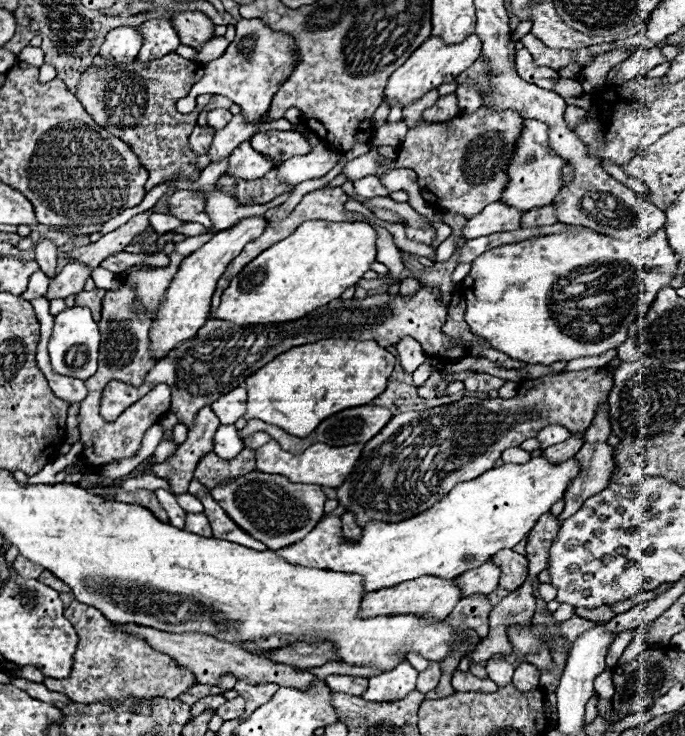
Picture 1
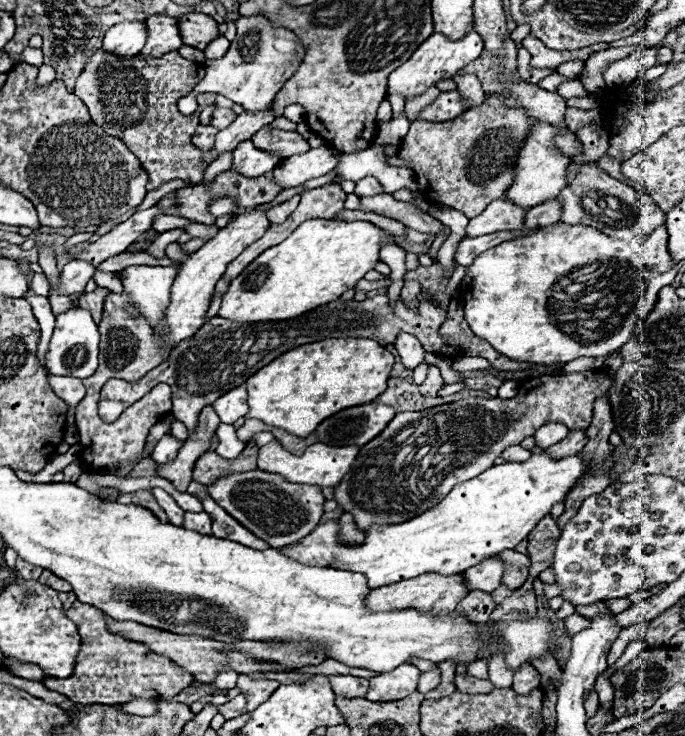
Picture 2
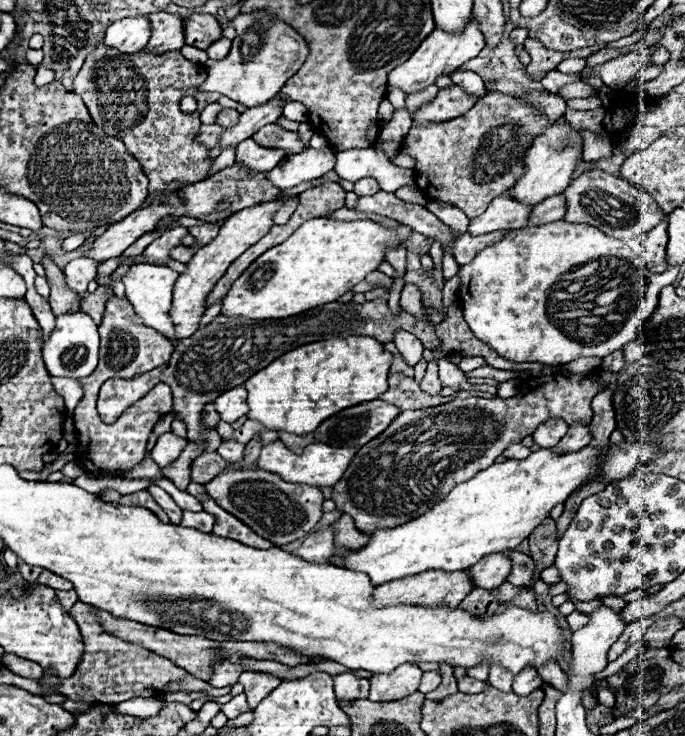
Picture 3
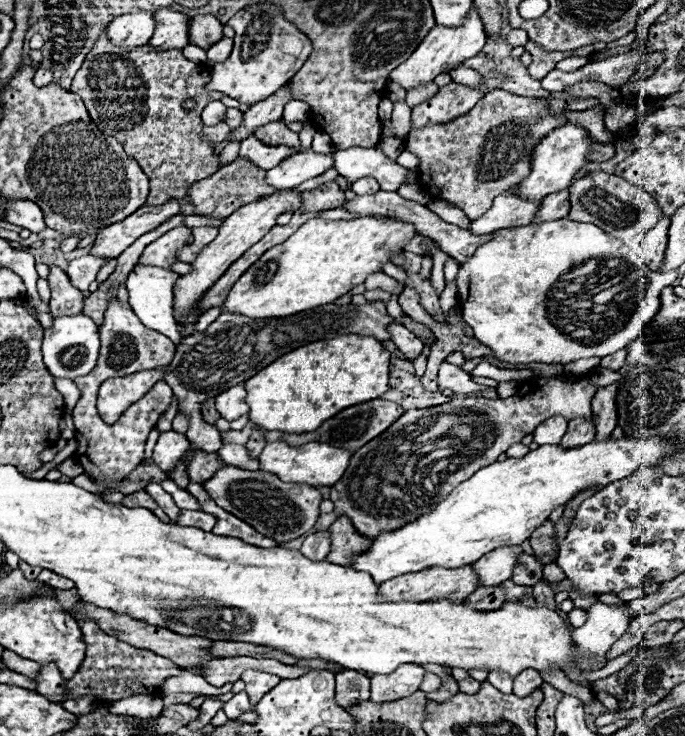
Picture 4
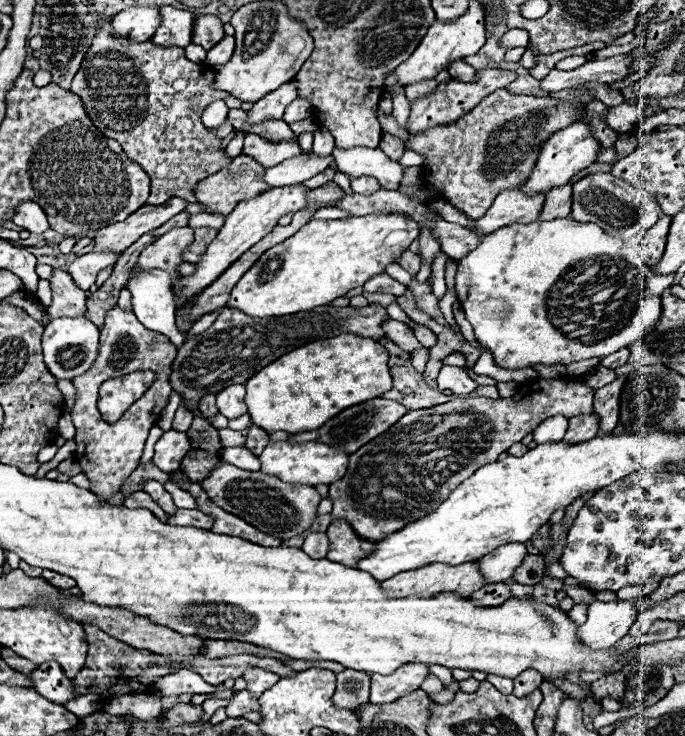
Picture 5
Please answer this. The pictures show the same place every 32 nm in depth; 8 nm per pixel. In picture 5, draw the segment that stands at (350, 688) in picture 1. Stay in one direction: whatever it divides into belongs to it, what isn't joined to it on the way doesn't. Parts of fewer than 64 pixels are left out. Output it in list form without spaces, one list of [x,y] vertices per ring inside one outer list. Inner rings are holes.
[[[344,670],[336,674],[336,692],[334,692],[334,706],[354,710],[360,704],[368,702],[370,696],[370,676],[358,670]]]

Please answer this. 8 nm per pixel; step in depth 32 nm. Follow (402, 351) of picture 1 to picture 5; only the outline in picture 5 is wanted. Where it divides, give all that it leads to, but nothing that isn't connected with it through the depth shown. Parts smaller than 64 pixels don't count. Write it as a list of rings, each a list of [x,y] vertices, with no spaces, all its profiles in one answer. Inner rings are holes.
[[[388,320],[388,322],[384,324],[384,330],[388,332],[388,338],[390,338],[394,344],[398,344],[398,346],[400,346],[404,352],[408,352],[408,354],[412,354],[414,350],[422,348],[422,344],[416,340],[414,332],[412,332],[406,324],[402,324],[402,322]]]

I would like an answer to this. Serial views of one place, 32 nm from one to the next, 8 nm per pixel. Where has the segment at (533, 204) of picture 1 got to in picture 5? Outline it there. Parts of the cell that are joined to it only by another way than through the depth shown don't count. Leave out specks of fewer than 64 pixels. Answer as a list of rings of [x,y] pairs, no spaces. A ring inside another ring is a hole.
[[[570,124],[568,128],[562,128],[560,132],[554,132],[542,146],[540,146],[540,156],[536,160],[534,172],[528,176],[528,180],[520,186],[524,192],[548,192],[554,188],[560,188],[570,182],[570,178],[580,172],[582,168],[590,166],[596,160],[600,144],[592,138],[590,128],[586,124]]]

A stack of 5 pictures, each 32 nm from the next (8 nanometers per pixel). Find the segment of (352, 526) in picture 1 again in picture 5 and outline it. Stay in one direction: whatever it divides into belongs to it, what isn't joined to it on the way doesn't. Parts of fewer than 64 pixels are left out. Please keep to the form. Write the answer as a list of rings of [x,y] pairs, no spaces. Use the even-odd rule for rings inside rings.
[[[344,518],[332,522],[326,534],[330,538],[330,550],[326,558],[330,558],[332,562],[356,566],[364,554],[368,556],[374,550],[374,542],[364,540],[358,534],[354,534],[352,526]]]

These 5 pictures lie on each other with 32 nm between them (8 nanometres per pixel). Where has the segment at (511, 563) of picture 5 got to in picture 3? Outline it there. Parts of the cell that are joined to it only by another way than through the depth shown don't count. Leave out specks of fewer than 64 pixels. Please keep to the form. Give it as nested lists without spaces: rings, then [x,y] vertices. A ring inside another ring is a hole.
[[[498,552],[498,554],[492,554],[492,556],[482,558],[468,572],[472,576],[474,588],[494,590],[494,588],[498,588],[506,580],[508,570],[510,570],[508,558],[504,556],[504,552]]]

